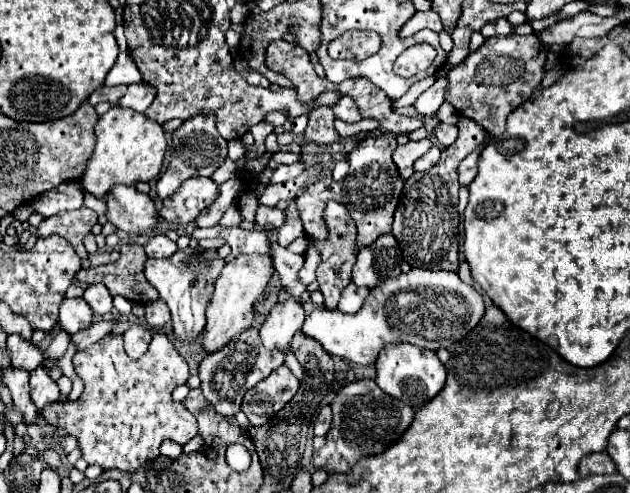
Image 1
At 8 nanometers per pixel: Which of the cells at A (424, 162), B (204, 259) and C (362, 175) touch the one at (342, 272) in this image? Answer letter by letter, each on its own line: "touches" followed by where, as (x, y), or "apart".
A: apart
B: apart
C: touches (326, 225)

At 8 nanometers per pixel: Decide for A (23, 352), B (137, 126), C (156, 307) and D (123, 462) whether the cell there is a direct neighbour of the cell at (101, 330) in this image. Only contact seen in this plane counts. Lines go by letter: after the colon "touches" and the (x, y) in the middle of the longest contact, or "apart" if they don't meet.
A: apart
B: apart
C: apart
D: touches (95, 342)

